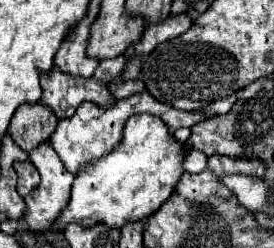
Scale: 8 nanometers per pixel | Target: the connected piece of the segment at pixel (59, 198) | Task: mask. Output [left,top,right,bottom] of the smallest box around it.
[23,140,75,232]

